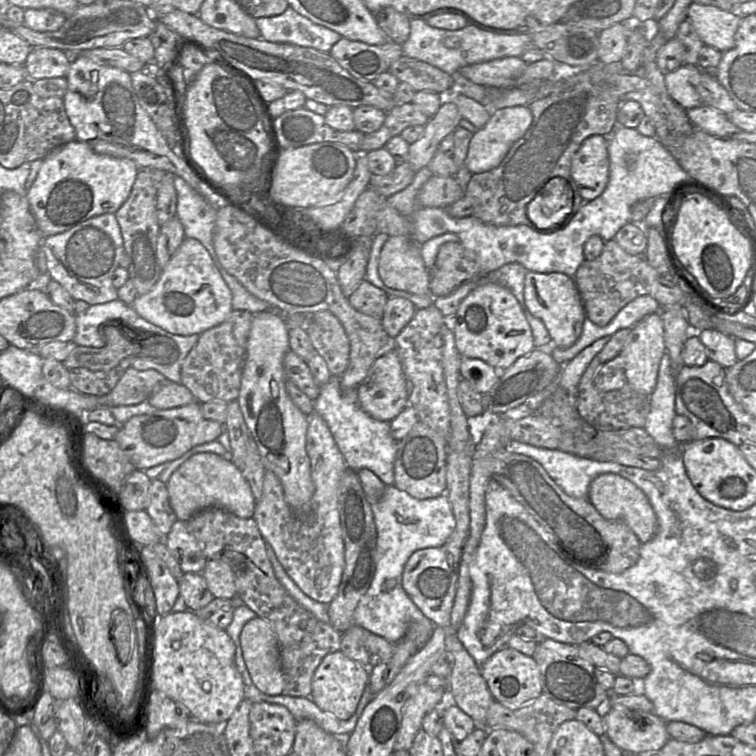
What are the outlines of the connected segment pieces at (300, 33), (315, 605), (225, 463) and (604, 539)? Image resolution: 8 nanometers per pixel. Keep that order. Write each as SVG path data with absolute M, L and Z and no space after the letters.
M289 5L280 15L255 19L261 38L275 43L289 43L328 52L341 35L327 27L313 23Z
M266 542L266 553L274 569L274 573L289 595L303 608L311 612L318 621L329 623L328 604L318 602L307 596L288 576L277 559L273 548Z
M202 452L192 455L182 463L166 483L169 501L177 519L190 520L198 512L210 508L222 508L240 518L254 515L256 500L248 481L235 464L215 453Z
M506 448L499 449L492 456L491 478L506 488L553 535L560 550L572 563L614 574L637 563L642 543L633 531L621 521L603 518L588 498L567 495L536 460Z

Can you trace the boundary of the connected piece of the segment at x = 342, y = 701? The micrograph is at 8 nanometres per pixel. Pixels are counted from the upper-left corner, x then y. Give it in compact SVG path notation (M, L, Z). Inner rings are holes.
M336 651L326 655L315 670L310 698L321 710L333 714L340 720L348 720L356 712L368 682L367 667L350 659L341 651Z

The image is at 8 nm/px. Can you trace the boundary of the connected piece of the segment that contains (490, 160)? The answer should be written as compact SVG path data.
M512 106L493 109L484 127L473 134L468 154L464 161L471 173L482 173L496 168L509 152L512 145L527 132L532 124L533 116L529 106Z

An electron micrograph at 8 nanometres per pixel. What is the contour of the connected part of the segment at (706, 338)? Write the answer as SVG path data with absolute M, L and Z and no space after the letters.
M715 329L696 332L706 347L708 359L724 368L729 368L738 361L735 352L735 338Z

